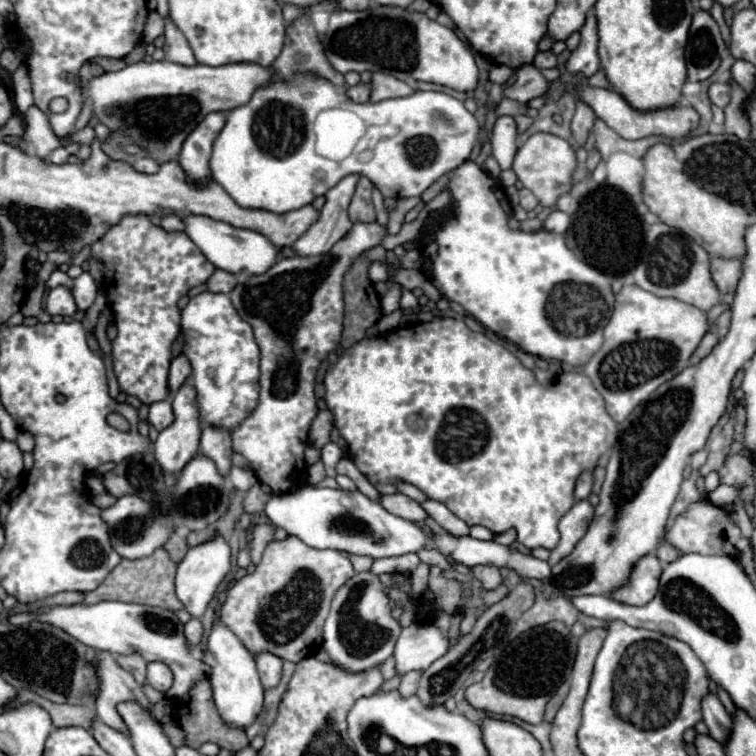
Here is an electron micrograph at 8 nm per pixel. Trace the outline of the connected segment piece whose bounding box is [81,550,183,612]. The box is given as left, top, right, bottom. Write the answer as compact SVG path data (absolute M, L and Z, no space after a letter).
M155 550L149 558L139 560L127 560L123 558L105 578L105 582L93 590L87 592L81 604L97 604L101 600L121 600L121 602L135 602L135 604L149 604L149 606L161 606L165 610L181 610L181 600L175 596L175 570L177 566L169 560L165 550Z

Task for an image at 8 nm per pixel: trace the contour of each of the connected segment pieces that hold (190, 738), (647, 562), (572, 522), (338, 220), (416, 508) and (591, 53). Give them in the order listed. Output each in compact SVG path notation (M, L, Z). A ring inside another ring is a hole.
M205 680L197 682L183 698L179 700L171 700L173 704L173 712L175 712L175 720L177 724L181 726L181 730L185 732L185 744L189 748L199 748L201 744L205 742L213 742L225 750L229 750L231 754L237 754L237 750L243 750L245 746L249 746L249 740L245 736L243 730L235 730L235 728L229 728L217 714L217 708L215 708L215 702L213 702L213 692L211 692L211 686L205 686Z
M651 554L643 556L633 568L629 584L615 590L613 598L625 604L633 604L633 606L647 604L653 598L653 594L657 594L661 570L663 570L663 564L657 556L651 556Z
M587 500L575 502L573 508L561 518L561 522L559 522L561 540L551 550L551 556L547 560L551 566L555 566L557 562L561 562L561 558L565 558L565 556L571 554L573 546L585 536L585 530L589 528L591 518L593 518L593 506Z
M349 174L325 194L327 202L319 212L319 220L291 246L297 256L327 254L333 244L351 230L353 224L347 216L347 206L353 198L357 180L359 174Z
M393 494L393 496L383 496L381 500L381 506L399 516L399 518L405 518L409 522L423 522L429 518L429 514L423 510L423 506L411 498L407 498L405 494Z
M589 16L581 28L581 44L575 52L571 52L567 60L567 72L577 74L583 72L587 78L599 70L597 56L597 18Z

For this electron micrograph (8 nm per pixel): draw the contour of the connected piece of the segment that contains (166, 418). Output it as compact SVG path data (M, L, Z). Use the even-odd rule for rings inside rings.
M161 400L151 404L149 408L149 422L157 428L157 430L165 430L165 426L173 424L173 414L171 414L171 402Z

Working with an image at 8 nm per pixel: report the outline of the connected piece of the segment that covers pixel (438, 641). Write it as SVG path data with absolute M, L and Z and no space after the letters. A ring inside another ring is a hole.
M411 624L401 630L395 644L395 672L423 672L447 652L449 640L435 624Z

